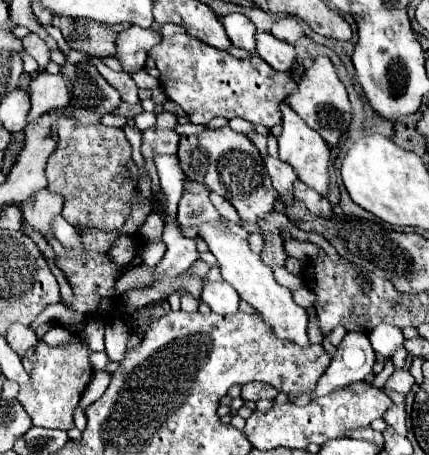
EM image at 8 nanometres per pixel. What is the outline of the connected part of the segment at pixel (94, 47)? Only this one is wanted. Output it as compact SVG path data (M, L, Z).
M54 16L52 26L56 26L62 36L66 38L68 46L74 50L80 50L88 56L96 56L96 58L106 58L106 56L116 56L116 38L122 30L128 28L128 24L96 24L94 20L64 20L64 16Z

